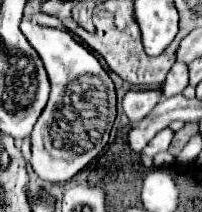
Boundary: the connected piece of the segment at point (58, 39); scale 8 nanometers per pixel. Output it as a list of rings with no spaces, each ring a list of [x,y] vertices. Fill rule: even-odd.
[[[29,21],[21,23],[21,31],[39,53],[51,83],[47,107],[31,133],[31,167],[41,179],[63,183],[89,165],[89,161],[93,161],[93,157],[97,157],[107,145],[117,113],[115,85],[99,59],[85,45],[77,43],[69,31],[49,29]]]

